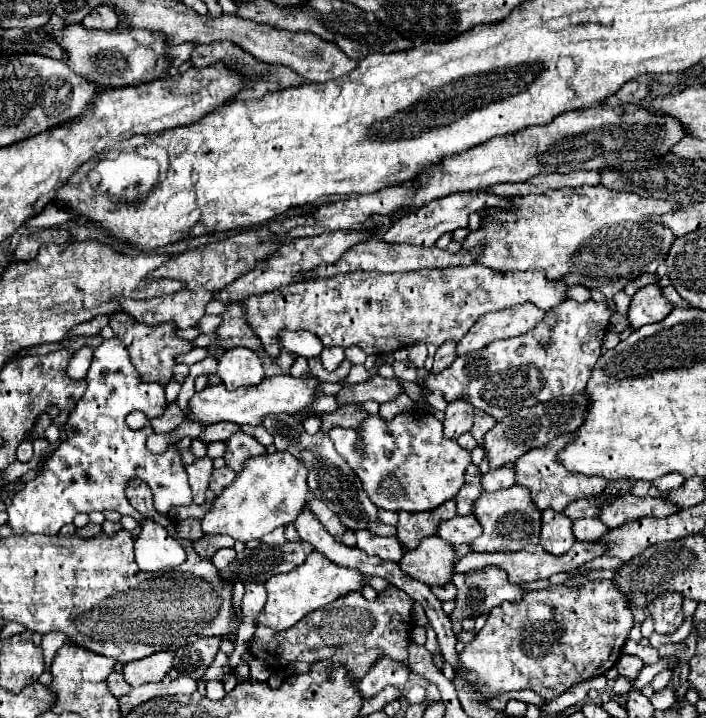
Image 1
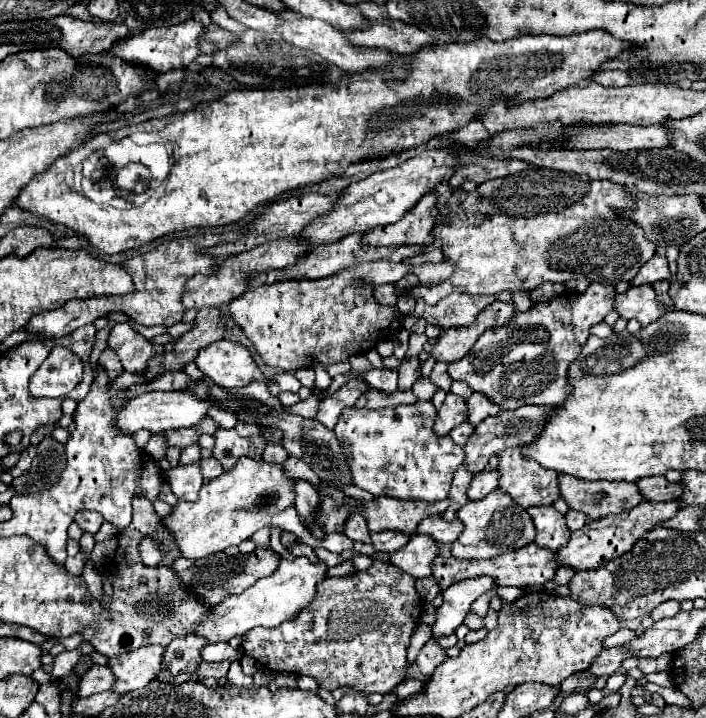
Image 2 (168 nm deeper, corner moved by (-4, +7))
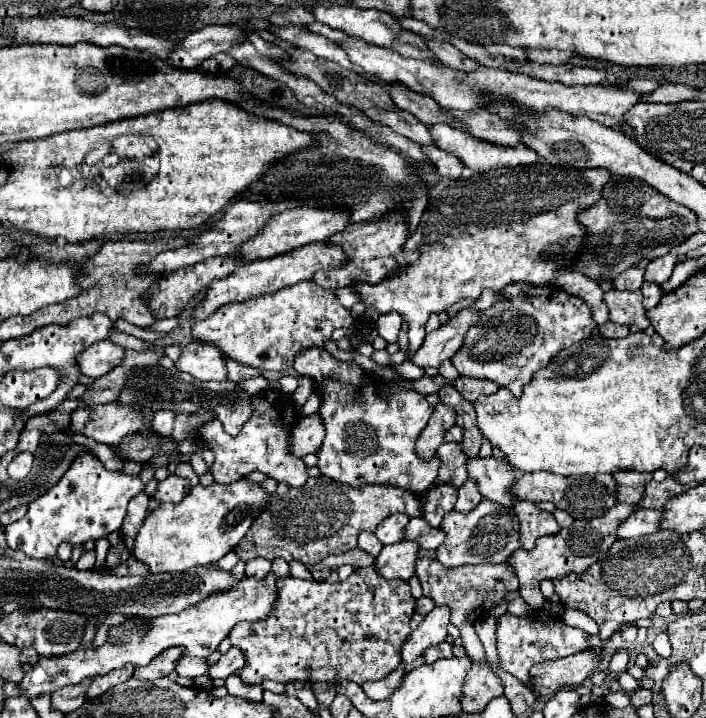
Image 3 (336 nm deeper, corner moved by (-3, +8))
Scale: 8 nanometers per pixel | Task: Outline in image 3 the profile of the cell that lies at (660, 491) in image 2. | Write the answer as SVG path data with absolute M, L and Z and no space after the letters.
M622 470L614 474L616 482L616 500L618 502L640 502L644 494L644 482L652 480L652 474L648 472L636 472L636 470Z

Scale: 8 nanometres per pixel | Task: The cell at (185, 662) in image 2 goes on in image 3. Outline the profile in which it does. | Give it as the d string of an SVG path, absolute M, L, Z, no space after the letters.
M168 648L162 654L158 654L148 666L136 668L132 678L138 678L138 680L158 680L158 678L164 678L170 672L174 672L176 662L178 662L180 656L182 656L180 648Z

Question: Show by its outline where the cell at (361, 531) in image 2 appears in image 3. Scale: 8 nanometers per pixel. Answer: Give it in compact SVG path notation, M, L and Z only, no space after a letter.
M360 532L358 536L358 548L364 550L370 556L378 556L382 550L382 542L374 536L374 532Z

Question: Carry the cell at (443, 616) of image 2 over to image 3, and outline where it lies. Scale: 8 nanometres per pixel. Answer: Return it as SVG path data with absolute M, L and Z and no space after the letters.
M436 606L430 614L426 614L426 618L418 624L416 630L410 632L410 636L406 638L406 642L400 648L400 656L404 664L412 664L416 658L420 658L424 654L426 648L436 646L440 642L444 642L446 634L448 634L448 622L450 622L450 610L446 606Z

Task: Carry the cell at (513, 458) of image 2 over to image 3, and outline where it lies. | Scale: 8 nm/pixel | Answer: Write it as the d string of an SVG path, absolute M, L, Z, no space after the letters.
M474 458L466 462L466 470L468 478L476 482L482 498L500 506L512 506L516 502L512 494L508 494L508 486L512 486L520 472L512 470L508 462L500 462L496 458Z

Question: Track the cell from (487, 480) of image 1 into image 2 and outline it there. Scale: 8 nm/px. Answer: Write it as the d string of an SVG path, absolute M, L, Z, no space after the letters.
M483 471L473 477L473 483L469 485L469 499L483 499L491 491L499 487L499 473L497 471Z

